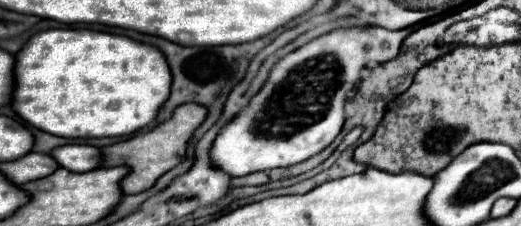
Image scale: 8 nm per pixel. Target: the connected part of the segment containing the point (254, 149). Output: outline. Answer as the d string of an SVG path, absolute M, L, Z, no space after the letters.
M364 26L364 28L338 28L328 34L322 34L298 50L282 56L270 70L268 80L264 82L262 90L250 100L250 106L242 108L236 118L232 118L228 124L224 124L218 132L218 138L214 140L210 148L210 164L214 164L218 170L230 174L232 178L248 176L252 172L272 170L272 168L284 168L294 166L318 152L322 152L326 146L332 144L332 140L340 134L344 124L344 104L348 98L348 92L352 92L360 80L360 70L368 62L388 62L390 58L398 56L402 38L410 34L414 28L402 28L402 30L386 30L380 26Z

